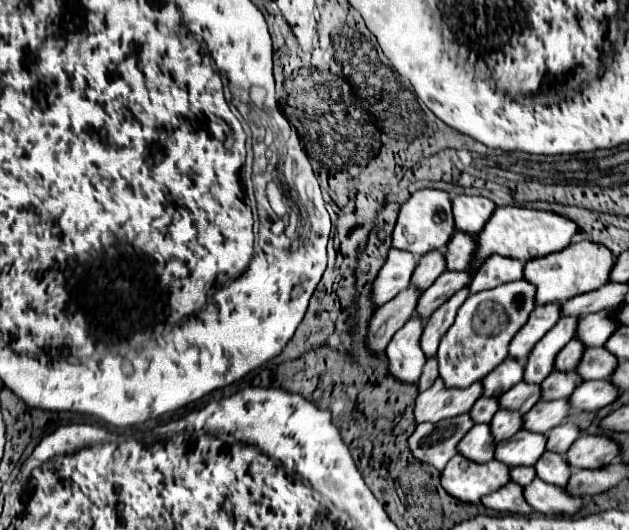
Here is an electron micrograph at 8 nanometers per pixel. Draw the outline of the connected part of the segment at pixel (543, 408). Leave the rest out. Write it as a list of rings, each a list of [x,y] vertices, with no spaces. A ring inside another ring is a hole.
[[[559,399],[559,401],[543,401],[539,407],[533,407],[531,411],[525,413],[525,429],[535,431],[535,433],[549,433],[561,421],[565,421],[571,415],[573,407],[569,399]]]

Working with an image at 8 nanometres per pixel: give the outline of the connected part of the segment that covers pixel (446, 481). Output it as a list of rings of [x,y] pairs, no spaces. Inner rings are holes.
[[[455,455],[451,463],[443,469],[441,485],[443,489],[469,503],[481,501],[481,497],[497,491],[505,483],[511,481],[511,467],[501,461],[491,463],[475,463],[463,455]]]

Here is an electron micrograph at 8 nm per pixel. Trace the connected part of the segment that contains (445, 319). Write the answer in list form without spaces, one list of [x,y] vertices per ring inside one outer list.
[[[461,289],[457,291],[449,301],[445,301],[429,319],[427,319],[427,327],[423,331],[423,339],[421,339],[421,347],[425,351],[427,357],[437,353],[437,347],[441,343],[441,337],[447,333],[447,327],[451,327],[451,323],[455,321],[455,315],[459,311],[459,307],[465,303],[465,299],[469,297],[469,289]]]

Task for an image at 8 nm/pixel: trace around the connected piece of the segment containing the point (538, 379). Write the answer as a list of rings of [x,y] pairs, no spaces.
[[[563,315],[557,325],[533,347],[525,367],[525,383],[543,383],[543,379],[553,371],[555,357],[559,351],[577,335],[579,317],[567,317]]]

